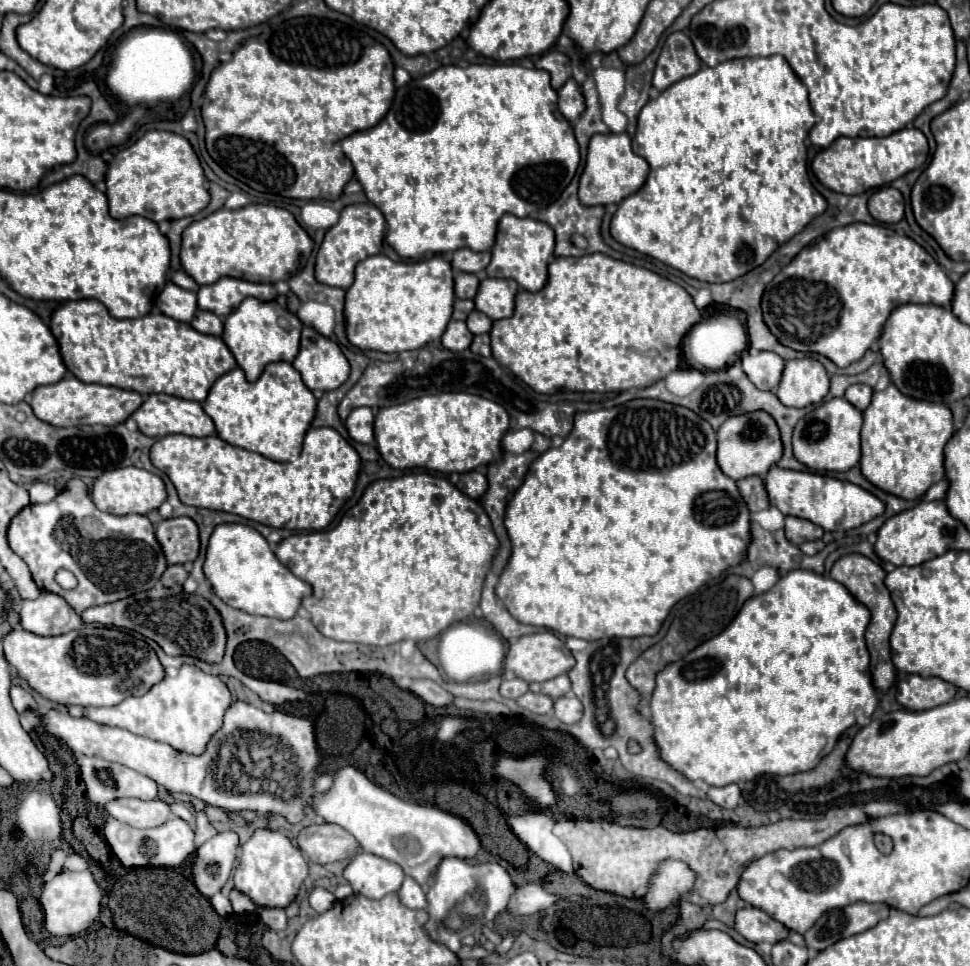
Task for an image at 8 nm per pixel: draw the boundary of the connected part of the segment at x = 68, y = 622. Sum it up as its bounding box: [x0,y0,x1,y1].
[20,592,82,636]

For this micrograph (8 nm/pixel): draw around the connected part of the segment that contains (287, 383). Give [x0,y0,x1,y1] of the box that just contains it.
[202,362,318,462]

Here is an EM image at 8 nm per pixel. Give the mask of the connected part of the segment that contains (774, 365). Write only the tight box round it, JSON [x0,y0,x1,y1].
[742,352,784,390]

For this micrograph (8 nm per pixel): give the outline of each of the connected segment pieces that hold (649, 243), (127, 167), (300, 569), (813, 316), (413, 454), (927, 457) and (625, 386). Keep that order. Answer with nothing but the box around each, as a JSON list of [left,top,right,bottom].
[[610,54,826,282],[106,130,210,222],[276,472,498,646],[762,222,954,368],[374,392,510,474],[860,384,952,500],[490,254,702,394]]

